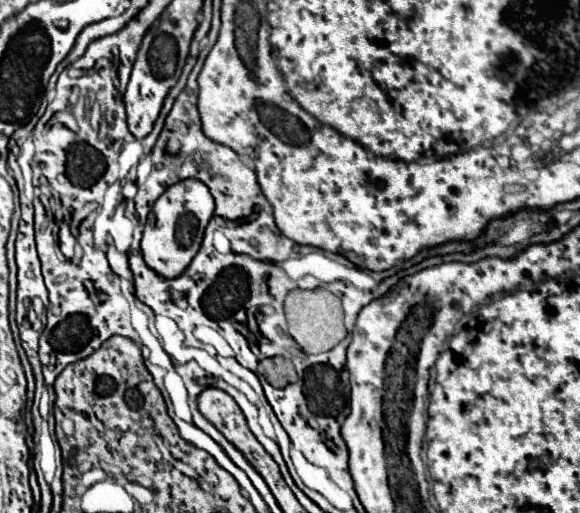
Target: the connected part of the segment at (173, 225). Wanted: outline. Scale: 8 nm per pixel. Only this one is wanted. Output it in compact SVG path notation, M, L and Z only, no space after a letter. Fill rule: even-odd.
M185 178L173 186L169 186L153 204L141 240L141 254L149 268L153 268L163 278L179 276L197 254L205 226L213 216L215 204L209 188L195 178Z

